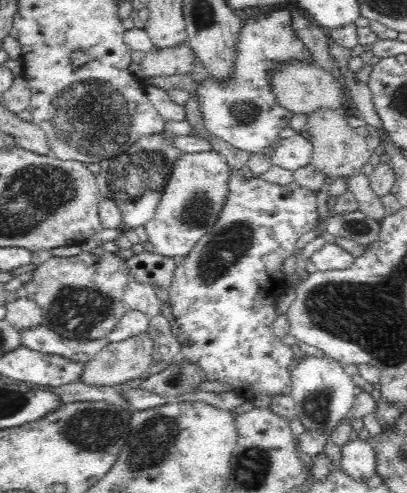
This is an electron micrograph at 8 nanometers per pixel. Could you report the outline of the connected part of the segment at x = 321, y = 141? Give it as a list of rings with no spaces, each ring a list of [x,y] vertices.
[[[322,108],[322,110],[316,110],[316,112],[306,115],[308,123],[303,133],[309,137],[313,146],[311,165],[314,168],[325,172],[331,179],[336,179],[351,177],[353,174],[360,173],[362,166],[370,162],[370,156],[373,153],[368,147],[366,138],[358,135],[354,131],[355,128],[348,125],[345,115],[327,108]]]

